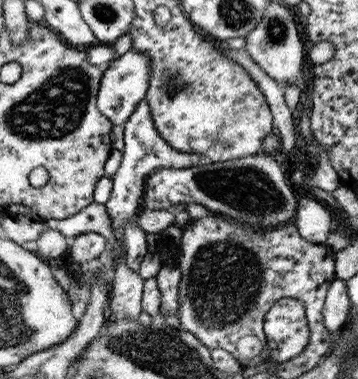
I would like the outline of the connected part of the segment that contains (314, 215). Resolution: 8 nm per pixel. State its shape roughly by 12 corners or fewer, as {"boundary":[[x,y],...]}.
{"boundary":[[305,192],[292,223],[300,238],[325,244],[330,212]]}

